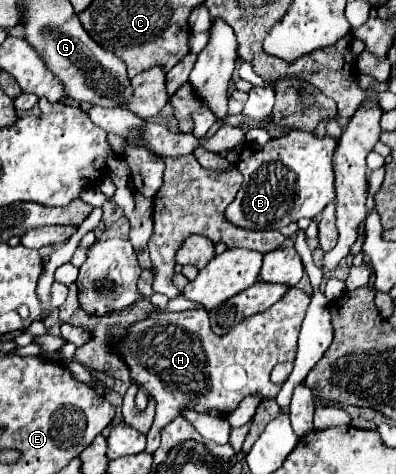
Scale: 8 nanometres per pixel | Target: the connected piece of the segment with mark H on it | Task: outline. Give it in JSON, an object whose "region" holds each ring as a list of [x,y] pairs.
{"region":[[[293,287],[281,301],[269,307],[269,311],[241,321],[223,337],[211,331],[209,313],[205,313],[205,309],[191,309],[151,315],[131,325],[123,339],[113,339],[109,345],[125,359],[125,365],[129,365],[131,381],[149,391],[157,401],[155,423],[147,435],[145,453],[153,455],[159,449],[161,427],[173,421],[183,407],[191,407],[199,413],[207,413],[209,409],[231,413],[251,393],[275,399],[282,384],[270,381],[271,369],[277,363],[293,361],[297,353],[297,333],[309,301],[311,297],[307,293]]]}

